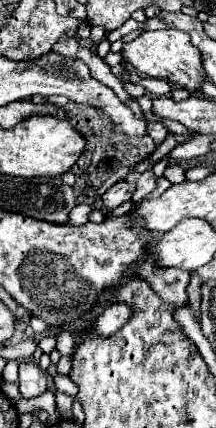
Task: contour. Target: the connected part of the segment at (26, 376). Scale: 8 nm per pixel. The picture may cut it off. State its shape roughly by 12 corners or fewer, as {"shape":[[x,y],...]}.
{"shape":[[20,363],[20,395],[46,391],[46,375],[36,363]]}

